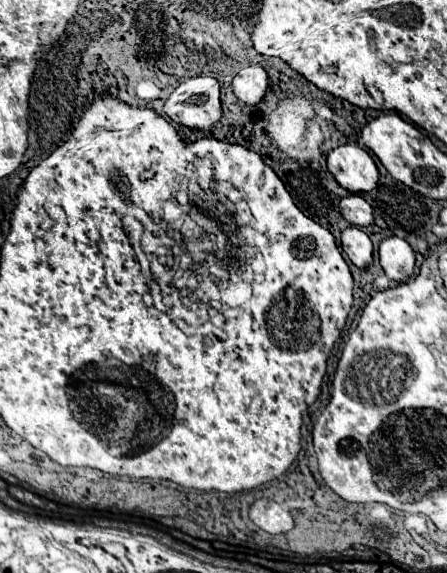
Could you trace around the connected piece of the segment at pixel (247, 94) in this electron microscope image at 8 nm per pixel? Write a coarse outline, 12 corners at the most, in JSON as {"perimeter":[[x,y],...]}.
{"perimeter":[[260,65],[236,73],[232,89],[246,105],[256,105],[268,87]]}

